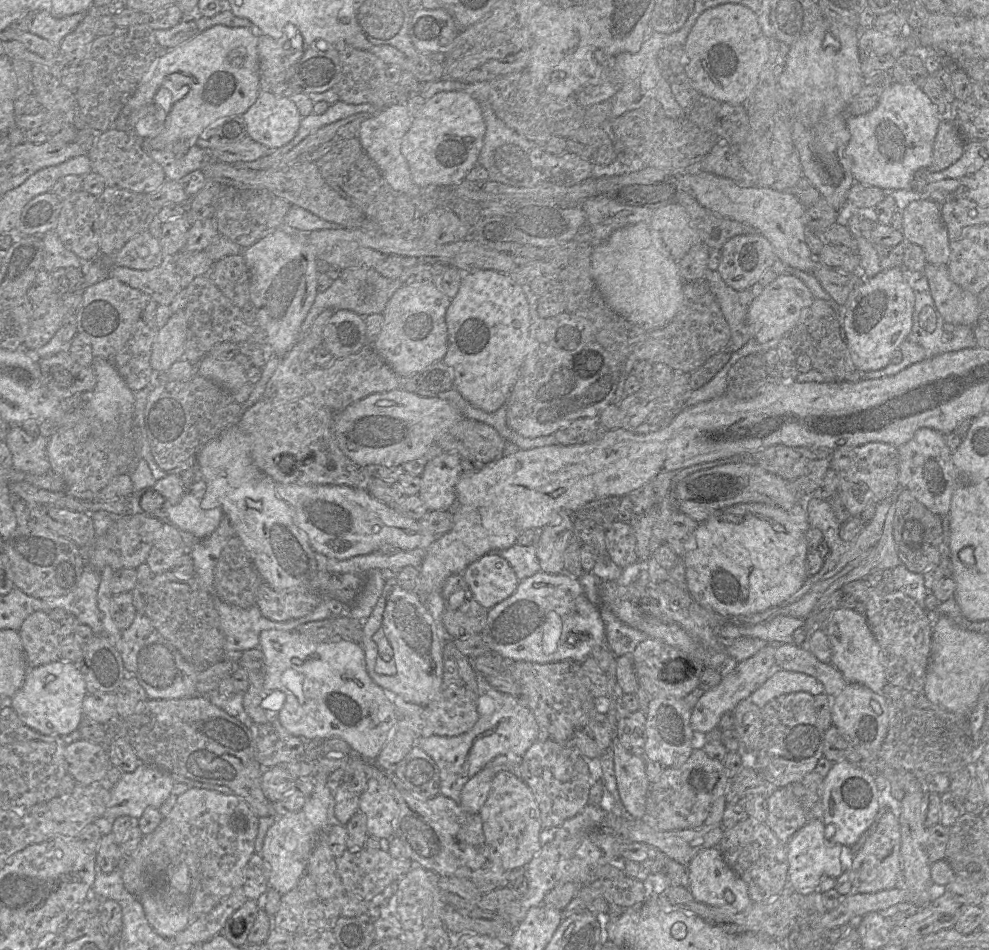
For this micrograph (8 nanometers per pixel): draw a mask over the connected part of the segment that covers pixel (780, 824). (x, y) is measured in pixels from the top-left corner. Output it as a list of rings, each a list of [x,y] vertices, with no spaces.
[[[790,786],[778,787],[767,797],[767,816],[765,823],[776,837],[782,842],[787,843],[792,835],[798,831],[805,823],[806,817],[801,804],[793,794]]]

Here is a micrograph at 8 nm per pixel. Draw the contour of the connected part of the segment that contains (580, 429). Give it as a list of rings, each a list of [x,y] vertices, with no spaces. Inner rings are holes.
[[[596,416],[572,421],[553,435],[556,444],[570,446],[595,442],[601,439],[607,431],[609,430],[604,428],[599,417]]]

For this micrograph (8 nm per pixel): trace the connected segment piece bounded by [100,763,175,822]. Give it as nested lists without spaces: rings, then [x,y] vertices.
[[[140,763],[133,772],[123,772],[119,781],[111,786],[110,800],[100,821],[112,821],[123,815],[138,818],[148,807],[159,808],[168,798],[175,781],[171,773],[145,763]]]

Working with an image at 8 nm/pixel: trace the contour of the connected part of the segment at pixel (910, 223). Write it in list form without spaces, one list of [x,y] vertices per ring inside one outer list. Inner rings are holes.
[[[929,199],[910,202],[902,211],[904,240],[919,245],[926,254],[927,263],[947,264],[950,254],[950,240],[941,217],[940,205]]]

